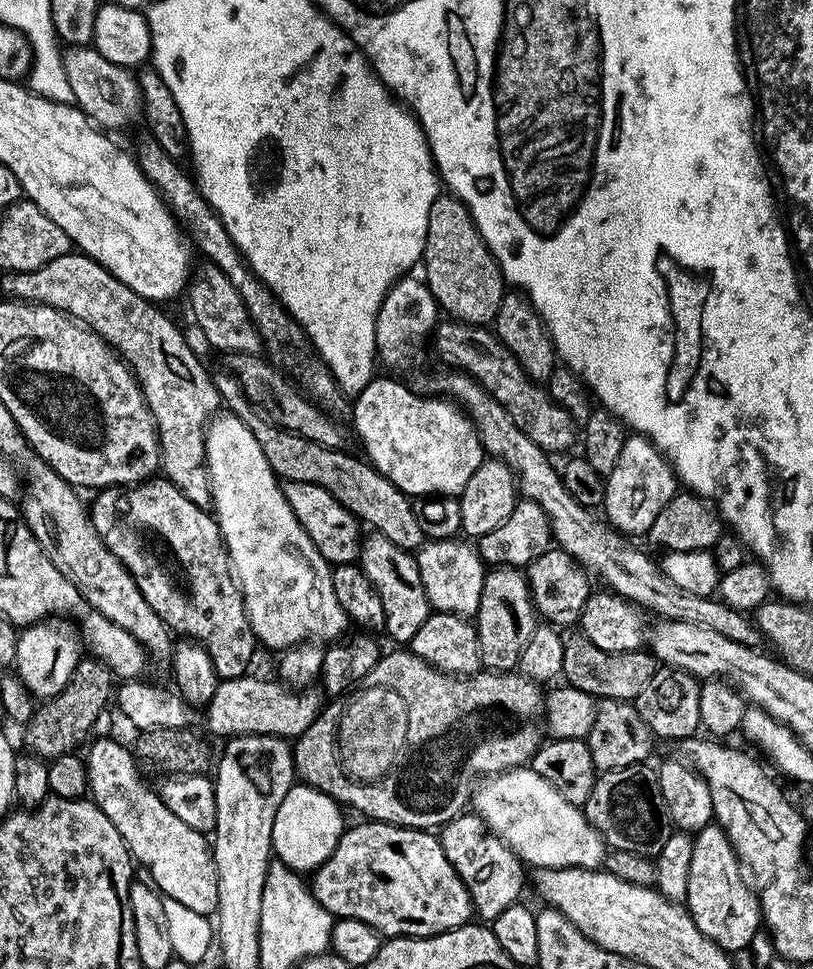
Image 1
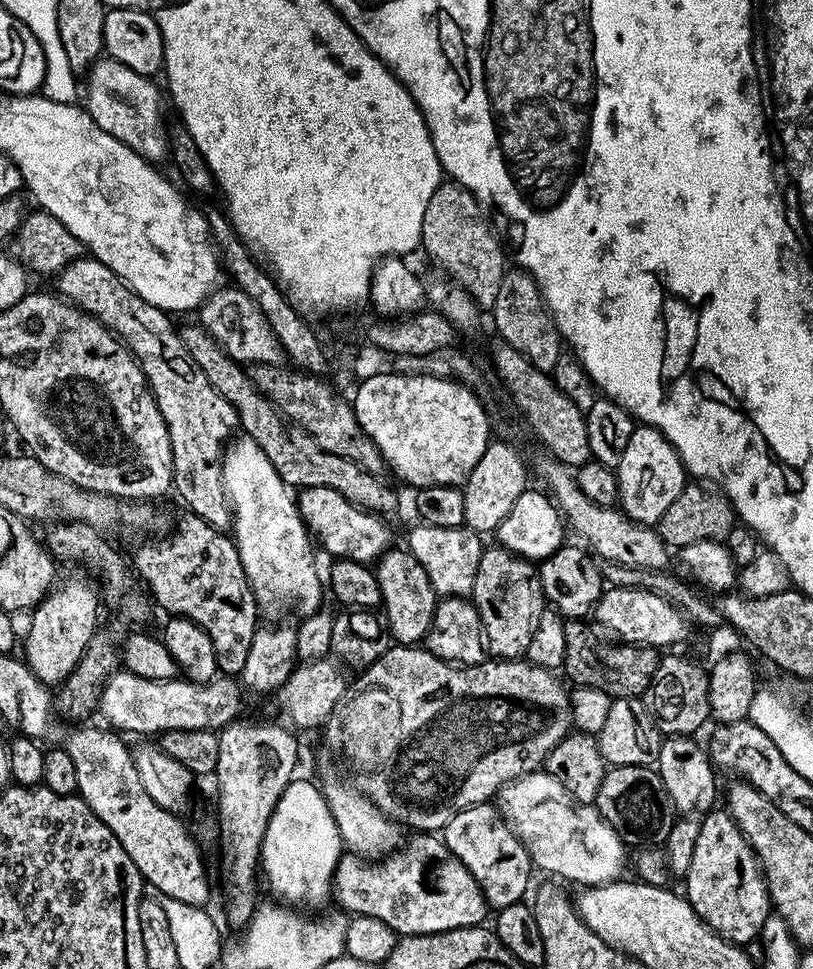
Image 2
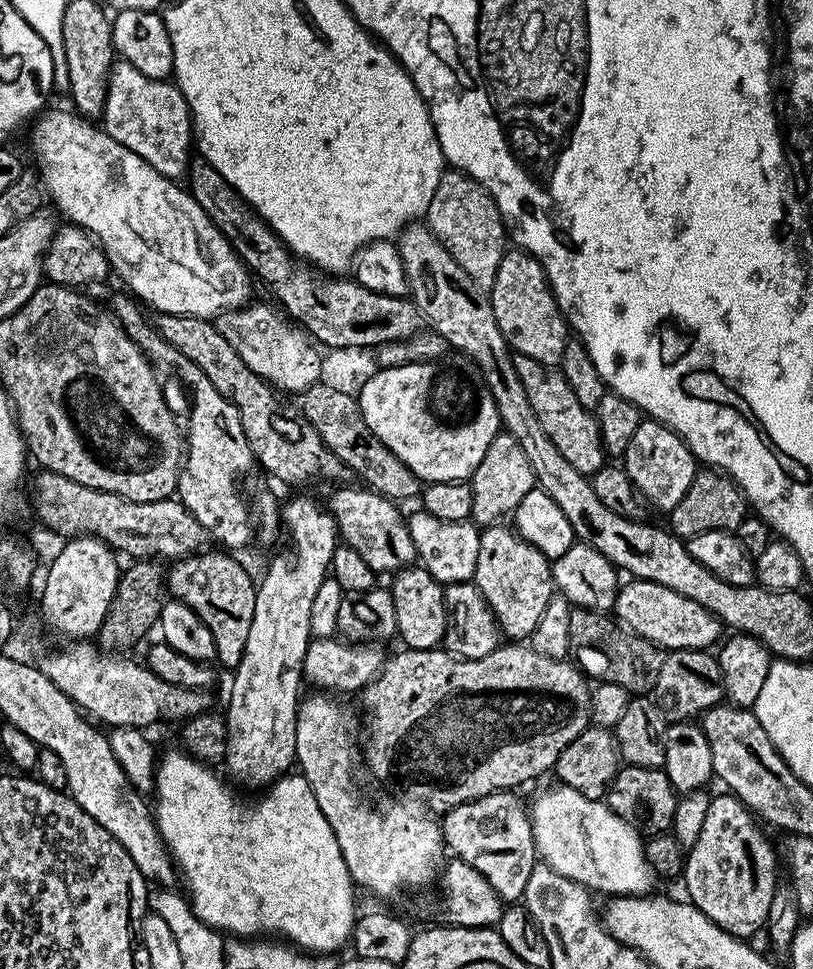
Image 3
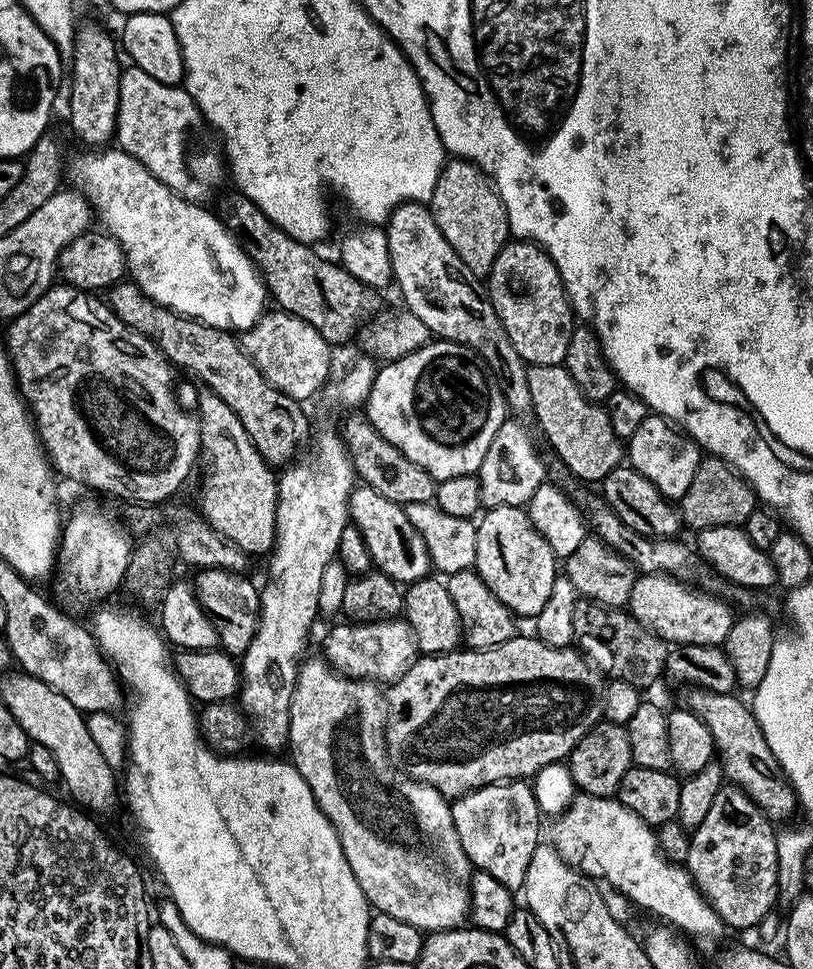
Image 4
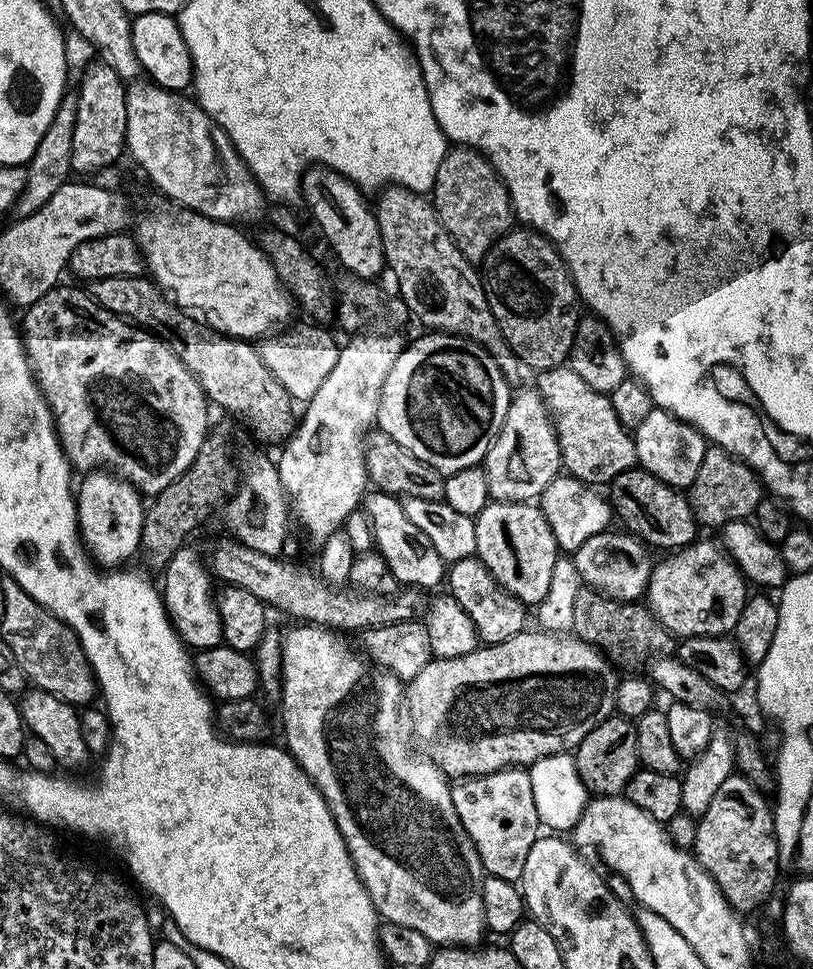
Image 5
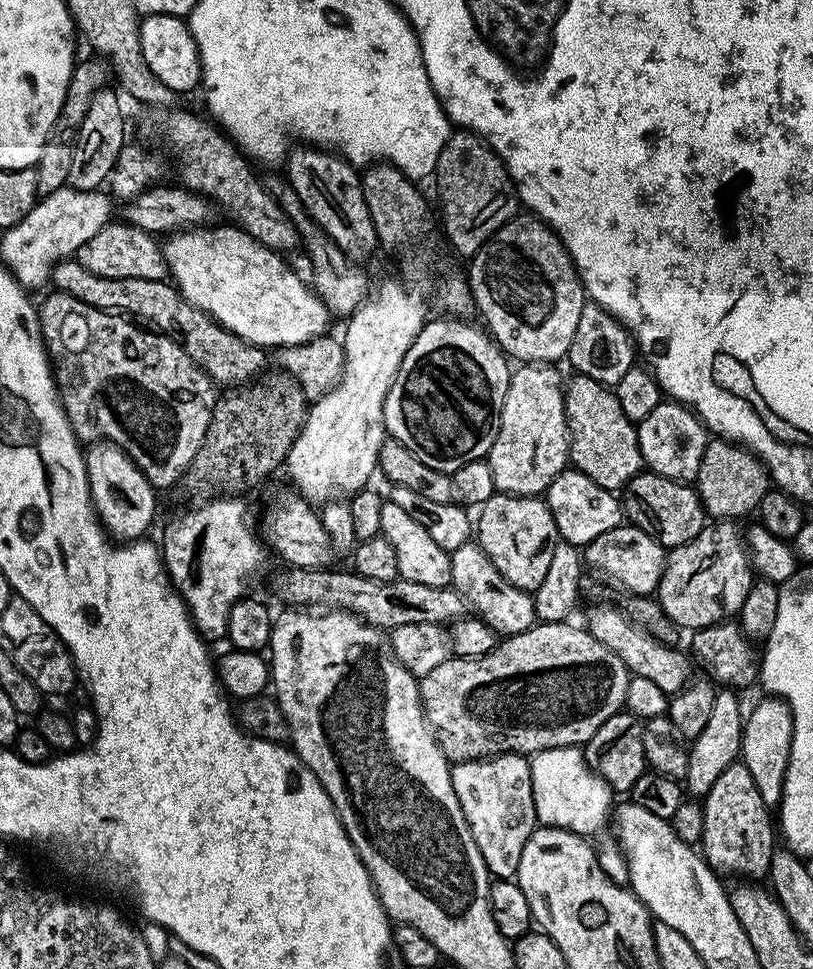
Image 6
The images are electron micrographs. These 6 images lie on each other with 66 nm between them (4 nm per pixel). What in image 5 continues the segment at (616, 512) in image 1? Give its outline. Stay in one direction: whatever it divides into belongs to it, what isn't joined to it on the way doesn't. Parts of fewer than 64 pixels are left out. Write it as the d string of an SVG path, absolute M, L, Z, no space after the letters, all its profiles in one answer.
M654 406L650 415L642 421L642 426L634 429L634 439L637 465L654 474L654 478L681 490L686 490L694 482L698 466L702 466L702 454L706 447L704 435L694 426L678 419L673 412Z

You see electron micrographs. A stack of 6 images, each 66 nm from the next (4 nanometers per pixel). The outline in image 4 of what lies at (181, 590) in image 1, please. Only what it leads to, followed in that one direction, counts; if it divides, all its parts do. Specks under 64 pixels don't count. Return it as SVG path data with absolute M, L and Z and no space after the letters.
M206 568L195 573L194 587L202 610L212 620L220 635L219 647L232 656L243 657L256 633L256 621L260 615L260 593L247 575L227 572L221 568Z

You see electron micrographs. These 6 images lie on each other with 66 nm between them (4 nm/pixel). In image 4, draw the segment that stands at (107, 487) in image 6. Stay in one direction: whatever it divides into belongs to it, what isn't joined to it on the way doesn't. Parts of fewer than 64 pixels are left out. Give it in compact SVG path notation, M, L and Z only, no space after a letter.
M78 501L72 517L63 521L60 534L58 563L54 569L59 603L68 609L84 608L91 600L107 601L107 596L123 585L133 547L134 540L116 525L115 518L98 501Z

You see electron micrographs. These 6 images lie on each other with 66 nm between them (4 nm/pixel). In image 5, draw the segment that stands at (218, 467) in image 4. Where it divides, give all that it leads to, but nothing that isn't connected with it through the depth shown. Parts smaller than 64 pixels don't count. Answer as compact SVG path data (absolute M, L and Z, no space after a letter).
M256 452L252 456L252 461L244 468L244 485L237 487L235 491L227 497L223 505L224 520L228 523L231 535L240 544L245 544L250 550L258 550L258 554L270 554L280 556L283 548L288 544L288 520L290 524L290 505L288 495L284 493L282 478L276 469L276 460L267 460L262 453Z

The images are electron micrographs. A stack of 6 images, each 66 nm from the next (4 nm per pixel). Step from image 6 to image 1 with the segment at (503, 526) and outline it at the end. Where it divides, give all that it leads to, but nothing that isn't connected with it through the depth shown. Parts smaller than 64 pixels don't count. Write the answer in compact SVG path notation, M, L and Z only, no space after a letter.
M496 566L484 577L482 602L474 617L480 663L493 672L510 672L519 665L522 649L530 642L538 623L538 613L532 604L532 592L528 589L528 577L519 568Z

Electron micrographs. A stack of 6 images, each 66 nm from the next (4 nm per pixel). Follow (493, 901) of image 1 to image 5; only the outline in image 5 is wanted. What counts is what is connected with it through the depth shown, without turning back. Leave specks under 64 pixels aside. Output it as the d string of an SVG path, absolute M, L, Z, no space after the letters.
M524 766L503 768L494 774L469 776L451 785L454 810L474 842L485 873L503 880L519 881L526 854L534 846L542 825L534 806L531 774Z

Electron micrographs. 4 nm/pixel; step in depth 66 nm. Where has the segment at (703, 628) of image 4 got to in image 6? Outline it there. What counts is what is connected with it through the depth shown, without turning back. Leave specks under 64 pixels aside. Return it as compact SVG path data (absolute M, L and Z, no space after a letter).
M722 520L709 523L690 542L671 549L664 562L664 573L654 593L659 600L662 610L681 630L695 630L709 628L712 624L723 624L739 617L742 602L746 602L746 594L750 590L754 579L750 553L746 547L745 537L739 523Z

